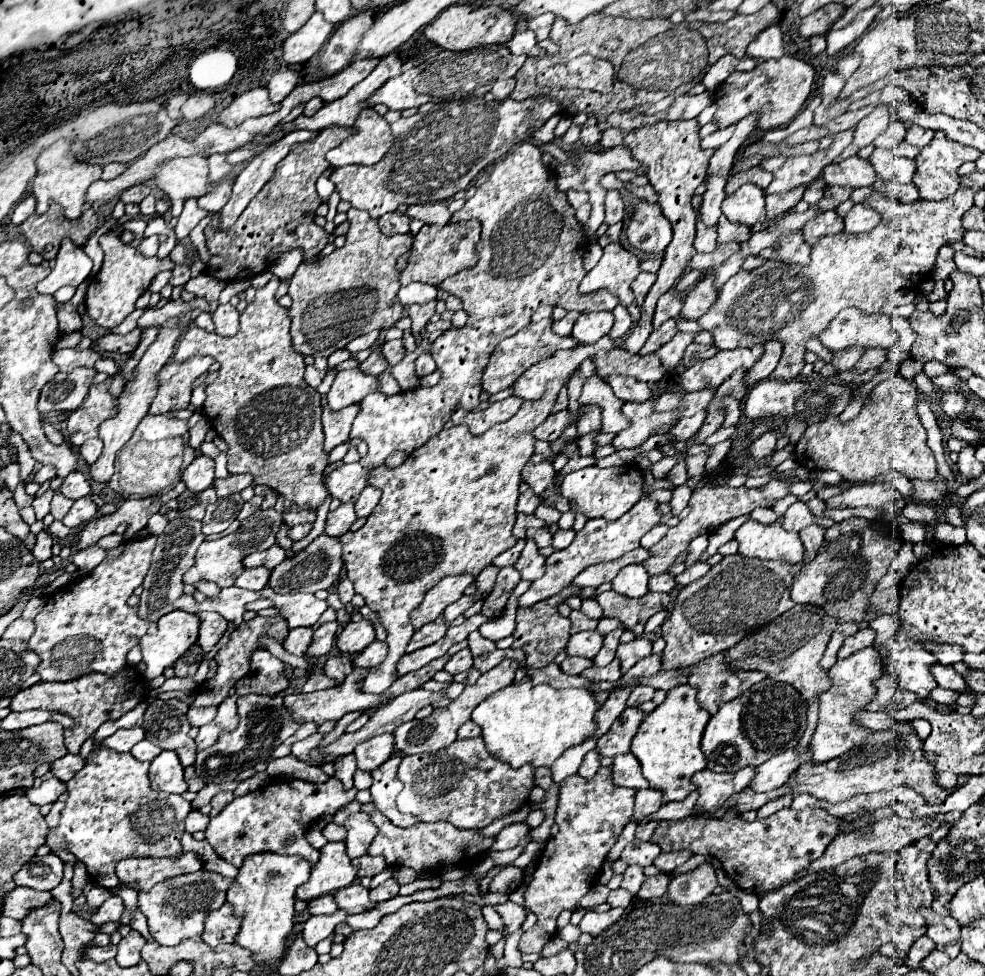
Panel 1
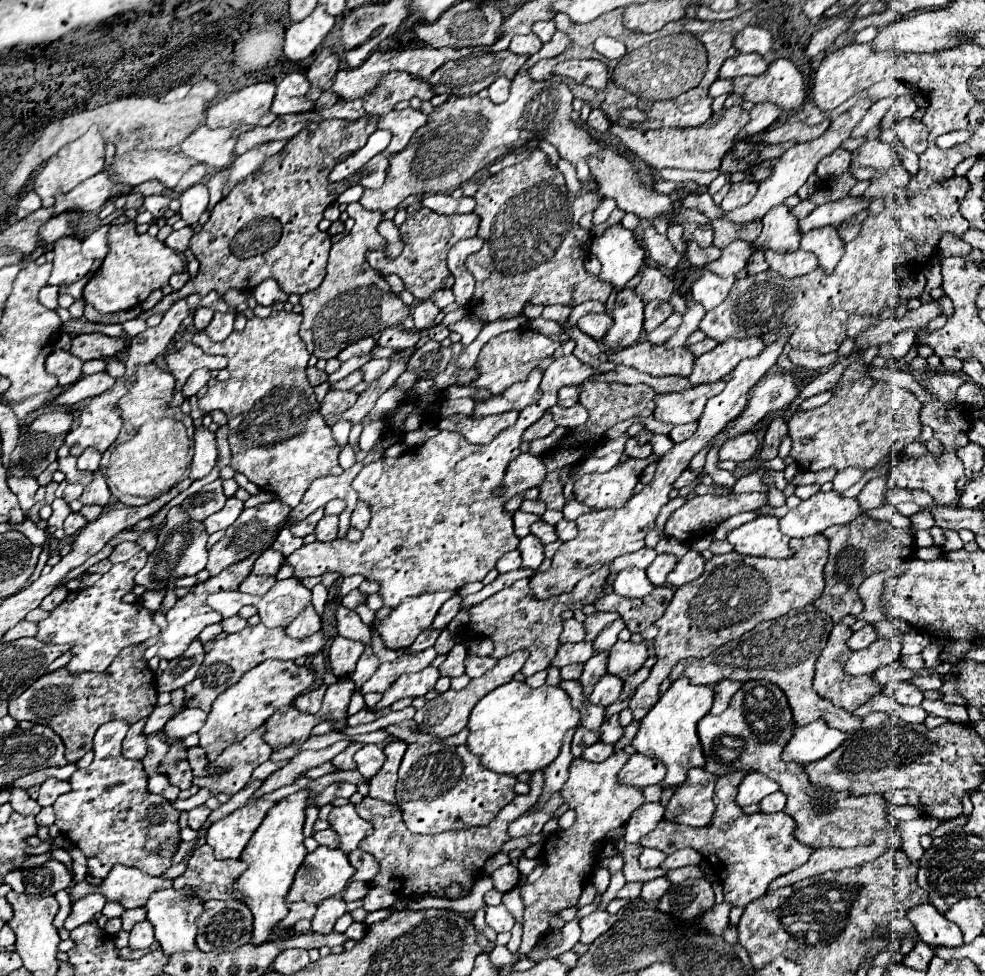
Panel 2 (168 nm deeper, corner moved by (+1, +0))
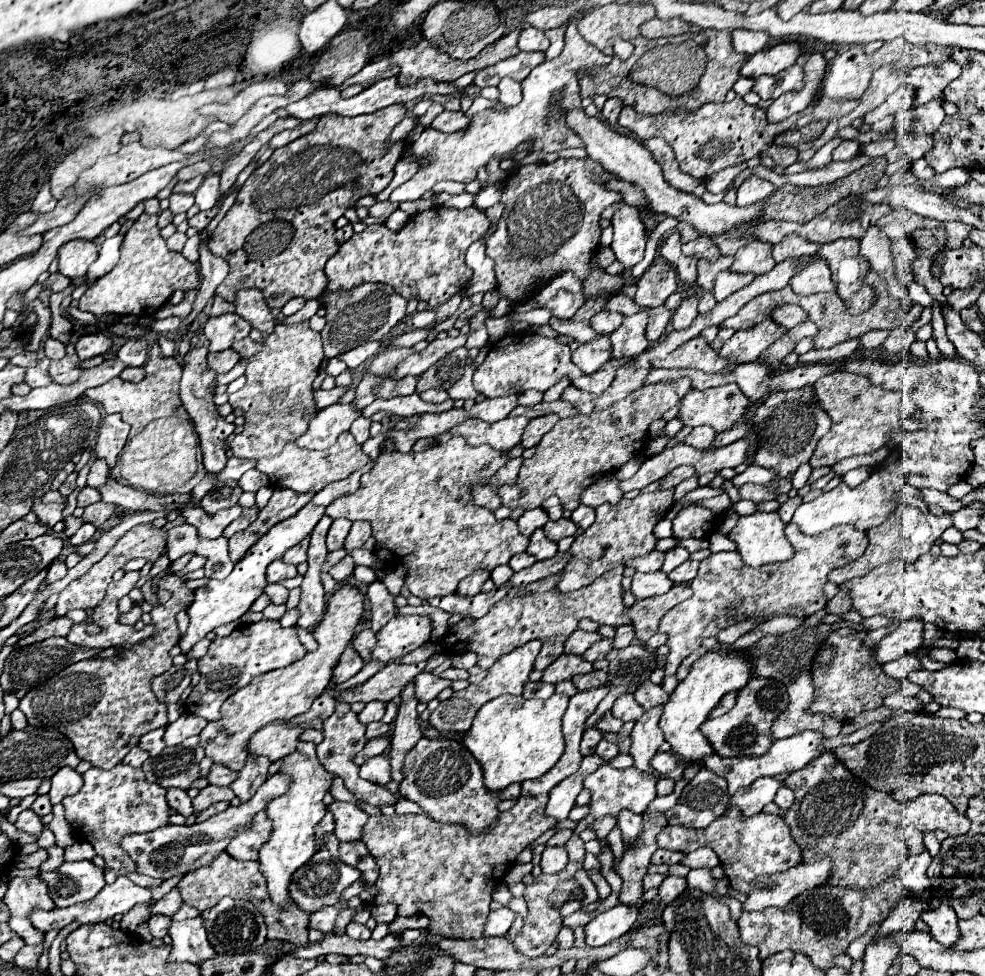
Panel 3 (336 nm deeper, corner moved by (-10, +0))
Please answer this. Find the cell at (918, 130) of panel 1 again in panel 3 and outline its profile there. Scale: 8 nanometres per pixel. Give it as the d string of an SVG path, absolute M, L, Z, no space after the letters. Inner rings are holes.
M944 94L930 100L928 104L900 110L896 114L896 144L912 162L924 158L924 154L932 148L932 132L946 116L942 102Z

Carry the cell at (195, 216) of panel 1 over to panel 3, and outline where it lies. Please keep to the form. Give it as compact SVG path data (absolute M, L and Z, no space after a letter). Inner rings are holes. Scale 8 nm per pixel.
M208 174L202 182L202 186L196 190L196 206L200 210L210 210L216 204L218 198L218 184L220 184L220 176L218 174Z

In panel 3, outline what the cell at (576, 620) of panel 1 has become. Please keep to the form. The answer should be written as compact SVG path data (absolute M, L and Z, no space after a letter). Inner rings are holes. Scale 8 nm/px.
M576 630L564 644L564 654L576 654L576 656L582 656L592 644L596 644L602 636L598 632L590 634L590 632L584 632L584 630Z

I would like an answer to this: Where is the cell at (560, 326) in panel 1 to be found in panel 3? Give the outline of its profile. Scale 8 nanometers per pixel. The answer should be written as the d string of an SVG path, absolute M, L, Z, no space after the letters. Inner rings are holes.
M616 294L616 296L612 296L612 298L608 300L606 310L616 310L616 312L620 312L620 314L624 314L624 316L630 316L630 314L640 312L640 306L638 306L632 298L628 298L628 296L624 296L624 294Z

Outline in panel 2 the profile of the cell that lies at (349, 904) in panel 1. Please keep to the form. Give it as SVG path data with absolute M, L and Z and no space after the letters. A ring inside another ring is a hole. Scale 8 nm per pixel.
M333 896L329 900L323 900L311 920L313 924L313 932L319 934L329 934L333 930L333 924L339 916L343 916L347 912L347 902L339 896Z

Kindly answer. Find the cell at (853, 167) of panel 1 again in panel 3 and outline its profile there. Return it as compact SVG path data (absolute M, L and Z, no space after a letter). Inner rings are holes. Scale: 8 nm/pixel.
M842 140L840 146L834 150L834 160L852 160L860 148L858 140Z

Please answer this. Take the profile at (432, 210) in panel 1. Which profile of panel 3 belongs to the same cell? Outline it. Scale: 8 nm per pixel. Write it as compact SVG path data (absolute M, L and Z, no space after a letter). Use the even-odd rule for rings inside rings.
M492 184L492 186L488 186L486 190L482 190L482 192L476 196L476 200L474 200L474 206L476 206L476 208L482 208L482 210L486 210L486 208L490 208L492 204L500 202L500 196L502 196L502 192L504 192L504 186L500 186L500 184Z

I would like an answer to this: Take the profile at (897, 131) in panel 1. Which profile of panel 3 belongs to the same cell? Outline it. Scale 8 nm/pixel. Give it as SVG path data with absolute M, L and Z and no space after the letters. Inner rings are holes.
M948 60L948 62L938 62L938 64L928 64L914 68L910 72L910 84L916 88L916 100L914 106L926 104L928 100L936 98L942 94L942 90L960 76L960 64Z

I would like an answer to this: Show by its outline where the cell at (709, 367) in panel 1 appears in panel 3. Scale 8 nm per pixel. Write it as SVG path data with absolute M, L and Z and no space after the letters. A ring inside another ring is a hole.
M772 318L762 320L760 324L748 328L748 330L738 330L720 350L720 356L730 358L736 356L734 364L740 362L752 362L756 360L770 344L774 344L782 334L786 332L784 326L776 324Z

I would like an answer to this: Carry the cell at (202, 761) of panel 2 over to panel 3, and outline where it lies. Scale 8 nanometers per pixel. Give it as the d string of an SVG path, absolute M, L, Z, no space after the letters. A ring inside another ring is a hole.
M212 766L210 774L208 774L208 784L214 786L230 786L236 780L238 772L232 772L228 768L220 768L220 766Z

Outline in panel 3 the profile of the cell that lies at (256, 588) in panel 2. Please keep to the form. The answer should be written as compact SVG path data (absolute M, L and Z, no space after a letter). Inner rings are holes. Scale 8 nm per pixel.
M268 584L264 588L264 592L270 596L270 600L274 604L286 604L286 600L288 600L288 590L284 586L278 586L278 584Z

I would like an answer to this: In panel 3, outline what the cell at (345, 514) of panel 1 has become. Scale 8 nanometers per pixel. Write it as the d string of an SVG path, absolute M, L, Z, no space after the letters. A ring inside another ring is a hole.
M338 518L332 522L332 526L328 530L328 538L326 538L328 550L340 550L344 546L344 540L350 532L350 526L352 526L352 522L344 520L344 518Z

